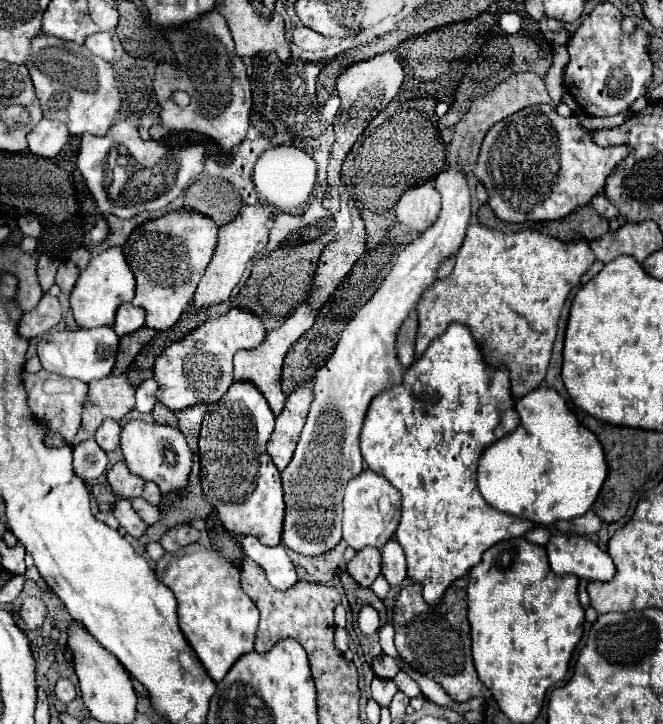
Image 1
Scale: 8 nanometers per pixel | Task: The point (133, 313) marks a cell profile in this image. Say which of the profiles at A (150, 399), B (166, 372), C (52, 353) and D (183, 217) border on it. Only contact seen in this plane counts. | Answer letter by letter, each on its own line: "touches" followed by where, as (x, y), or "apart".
A: apart
B: apart
C: touches (115, 332)
D: touches (142, 310)

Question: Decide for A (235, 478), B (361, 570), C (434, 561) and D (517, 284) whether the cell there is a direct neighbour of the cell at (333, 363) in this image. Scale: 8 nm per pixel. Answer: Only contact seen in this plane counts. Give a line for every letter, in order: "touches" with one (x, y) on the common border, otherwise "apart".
A: touches (284, 506)
B: apart
C: touches (366, 413)
D: touches (463, 239)

